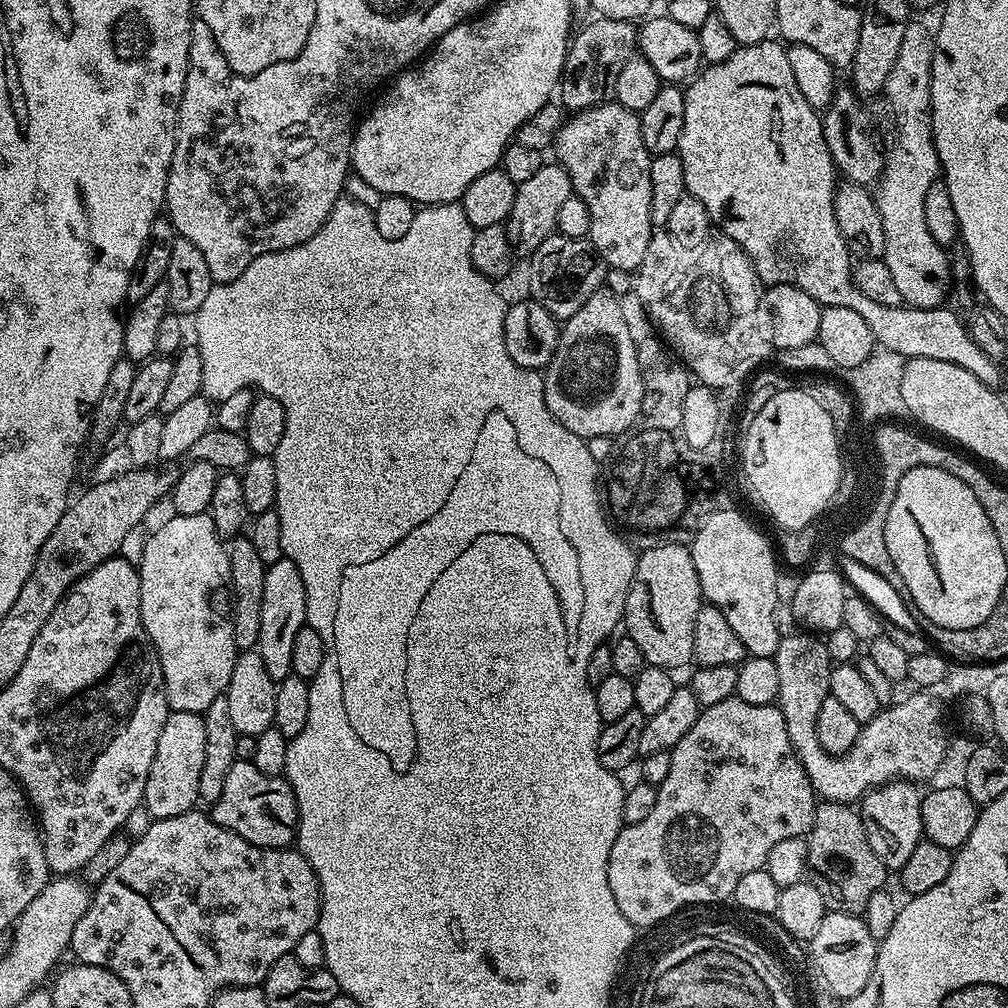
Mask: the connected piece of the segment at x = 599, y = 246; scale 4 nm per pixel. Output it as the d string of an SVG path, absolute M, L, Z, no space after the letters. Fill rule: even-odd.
M605 102L587 108L585 112L569 115L563 121L554 143L555 159L570 174L572 191L590 206L590 230L587 239L609 269L635 273L646 258L646 246L654 234L650 218L650 162L653 155L642 142L642 126L637 113L626 110L615 102Z

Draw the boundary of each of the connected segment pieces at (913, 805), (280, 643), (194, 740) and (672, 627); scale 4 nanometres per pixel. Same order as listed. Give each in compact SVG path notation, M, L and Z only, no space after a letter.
M897 780L891 784L883 784L881 788L873 788L858 804L862 826L870 842L870 850L878 854L884 867L889 870L899 870L906 862L906 858L910 858L914 846L918 846L924 836L920 809L922 792L916 788L919 787L915 783Z
M281 558L278 562L267 565L266 583L262 585L260 607L262 630L258 634L256 648L272 680L279 682L292 675L290 653L294 651L294 637L297 636L298 630L305 627L305 614L306 590L302 586L302 574L298 574L298 566L294 566L294 562L290 562L287 558Z
M169 711L166 726L158 734L158 750L154 750L154 762L150 762L150 774L146 778L143 807L148 807L149 817L161 820L186 814L197 807L200 800L198 778L202 778L202 762L206 759L206 726L199 712Z
M683 543L646 548L637 555L622 628L638 642L645 665L677 670L693 663L694 618L698 618L701 603L698 570L694 570L692 553Z

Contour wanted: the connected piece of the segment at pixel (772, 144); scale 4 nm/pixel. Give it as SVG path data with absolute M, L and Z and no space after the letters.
M775 39L737 47L726 62L707 65L687 85L684 93L686 122L682 122L678 149L687 195L698 198L698 202L706 206L706 214L713 225L747 254L761 285L798 286L824 308L846 306L846 310L854 310L854 314L862 314L862 318L866 318L873 341L883 351L892 353L893 357L908 360L938 358L942 362L954 362L962 366L962 370L970 370L978 382L988 388L999 389L1001 365L983 352L966 324L964 328L963 322L947 306L891 308L870 302L870 298L866 298L866 294L856 287L854 260L842 238L842 230L838 230L838 218L834 218L838 173L826 146L822 116L802 96L787 58L788 48Z

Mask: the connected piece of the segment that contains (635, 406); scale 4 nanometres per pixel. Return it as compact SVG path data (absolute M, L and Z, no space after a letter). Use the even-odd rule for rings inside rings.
M601 290L590 298L586 298L582 310L578 310L571 318L563 321L560 329L560 337L558 338L558 346L554 350L554 358L542 372L544 377L544 397L546 398L546 406L550 410L550 414L554 414L554 418L558 422L562 422L562 426L566 426L566 430L570 430L574 434L585 438L596 435L621 433L623 426L628 424L629 420L633 420L632 416L637 416L642 406L644 386L643 375L639 372L638 354L636 353L637 337L635 335L632 336L632 328L628 325L628 320L624 317L624 308L619 302L621 301L608 290Z

